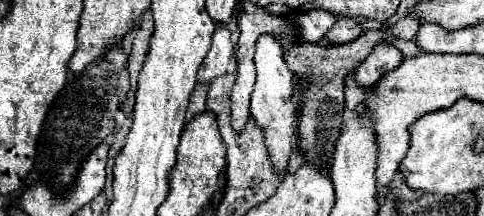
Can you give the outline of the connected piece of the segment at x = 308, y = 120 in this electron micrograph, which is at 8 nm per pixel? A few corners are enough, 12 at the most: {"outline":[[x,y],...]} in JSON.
{"outline":[[400,19],[344,45],[300,41],[288,69],[308,79],[298,147],[328,167],[344,121],[344,79],[386,35],[414,41]]}

